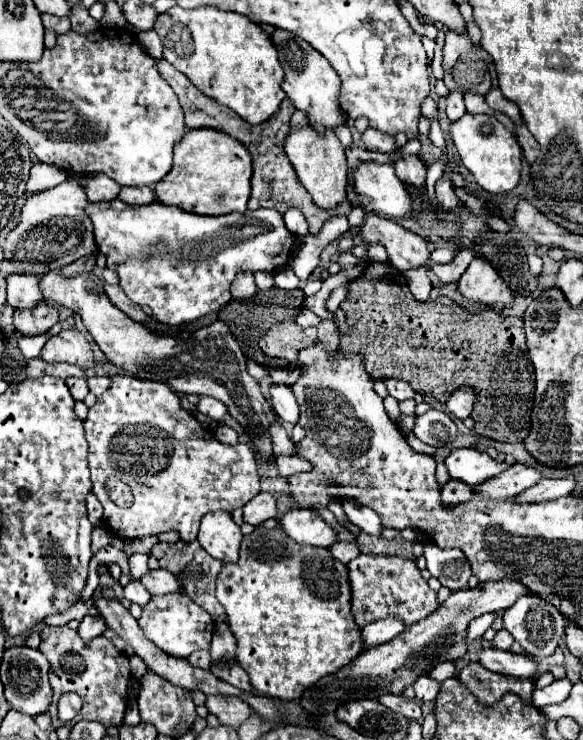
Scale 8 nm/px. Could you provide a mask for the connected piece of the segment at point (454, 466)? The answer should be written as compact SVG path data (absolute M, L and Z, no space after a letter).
M474 448L450 450L450 454L444 458L444 464L452 480L458 480L470 486L478 486L482 484L482 480L508 468L508 464L494 462L488 454L482 454Z

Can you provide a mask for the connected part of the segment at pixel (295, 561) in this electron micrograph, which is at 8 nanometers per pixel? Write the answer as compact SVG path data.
M258 526L252 534L244 536L242 546L240 546L240 560L236 564L224 564L222 570L218 572L218 580L216 580L216 598L220 600L220 604L224 606L226 614L228 614L228 624L230 630L236 638L236 660L238 664L246 670L246 674L250 676L250 682L256 690L260 690L262 694L270 696L270 698L278 698L284 702L292 702L298 700L302 696L302 692L310 686L314 686L320 678L338 672L342 666L346 666L350 660L354 660L362 650L364 650L364 642L362 642L362 628L354 622L354 616L350 612L350 578L348 578L348 566L334 560L328 548L314 548L314 546L302 546L298 542L294 542L280 526L268 530L264 526Z

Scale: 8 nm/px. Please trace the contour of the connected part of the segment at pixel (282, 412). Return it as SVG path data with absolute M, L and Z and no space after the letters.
M272 384L268 392L270 392L270 398L272 398L272 408L278 414L278 418L282 418L284 422L296 424L300 410L298 410L298 404L296 404L292 390L288 386Z

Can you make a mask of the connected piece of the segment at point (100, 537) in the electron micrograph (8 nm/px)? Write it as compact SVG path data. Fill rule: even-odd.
M94 528L94 532L92 532L92 552L96 554L100 548L104 548L104 546L108 546L110 544L110 532L108 530L104 530L104 528Z

